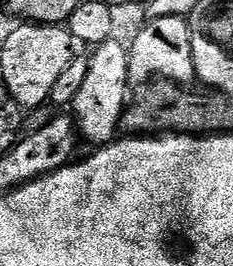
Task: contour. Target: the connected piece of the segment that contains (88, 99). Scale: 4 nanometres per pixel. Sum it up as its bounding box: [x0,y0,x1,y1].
[71,41,130,144]

